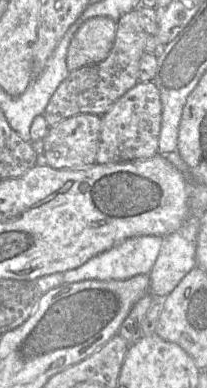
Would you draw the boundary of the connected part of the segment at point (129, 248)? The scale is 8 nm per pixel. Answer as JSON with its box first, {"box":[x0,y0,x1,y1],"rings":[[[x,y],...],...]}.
{"box":[35,235,164,293],"rings":[[[146,235],[132,237],[102,252],[78,268],[64,273],[54,273],[36,279],[35,283],[42,293],[63,284],[84,280],[126,280],[137,275],[148,275],[157,259],[164,237]]]}

